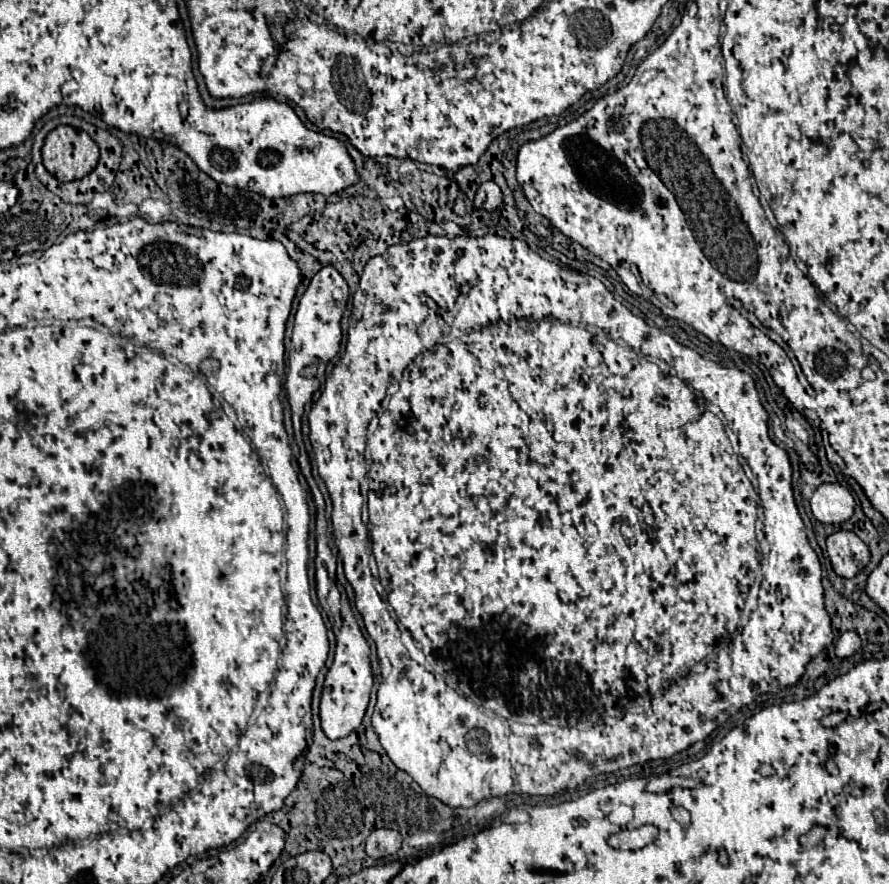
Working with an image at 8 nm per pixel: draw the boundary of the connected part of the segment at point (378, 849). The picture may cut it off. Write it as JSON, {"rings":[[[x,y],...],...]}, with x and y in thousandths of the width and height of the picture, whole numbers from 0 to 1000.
{"rings":[[[425,938],[416,942],[416,949],[412,949],[412,965],[421,972],[436,969],[445,965],[452,956],[452,945],[443,938]]]}

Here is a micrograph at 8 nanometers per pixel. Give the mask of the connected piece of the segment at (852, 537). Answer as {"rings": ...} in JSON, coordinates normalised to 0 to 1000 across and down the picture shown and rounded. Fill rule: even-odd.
{"rings":[[[943,601],[929,610],[931,628],[938,648],[945,653],[961,653],[979,637],[976,617],[961,601]]]}

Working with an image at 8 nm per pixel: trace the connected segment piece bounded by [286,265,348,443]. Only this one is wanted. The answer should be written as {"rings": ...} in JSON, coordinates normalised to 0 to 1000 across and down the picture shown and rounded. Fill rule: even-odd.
{"rings":[[[373,300],[362,302],[353,311],[342,336],[337,338],[333,361],[331,361],[331,374],[328,374],[331,399],[326,399],[324,424],[322,424],[322,447],[328,460],[328,480],[333,501],[340,501],[337,479],[340,479],[342,460],[351,451],[360,433],[366,431],[368,412],[378,404],[382,395],[382,383],[385,383],[382,361],[385,361],[385,354],[389,352],[389,343],[391,343],[391,322]]]}

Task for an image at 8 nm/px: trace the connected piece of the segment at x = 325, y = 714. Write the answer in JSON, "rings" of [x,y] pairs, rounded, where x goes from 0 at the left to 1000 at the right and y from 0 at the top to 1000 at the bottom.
{"rings":[[[391,682],[382,687],[382,702],[376,702],[373,714],[378,718],[378,739],[376,739],[376,750],[364,768],[362,793],[360,793],[360,816],[362,816],[362,827],[367,829],[369,836],[385,836],[407,818],[407,811],[414,800],[416,779],[418,779],[418,757],[414,745],[416,732]]]}

